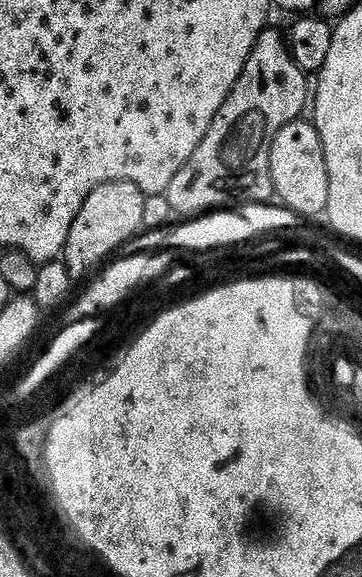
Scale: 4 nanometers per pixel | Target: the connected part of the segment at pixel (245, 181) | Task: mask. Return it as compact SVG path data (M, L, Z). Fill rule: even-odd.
M274 29L262 31L259 41L255 41L255 49L251 49L251 57L247 57L247 65L235 85L231 89L231 97L223 101L223 109L215 113L215 121L211 121L211 129L207 129L207 137L199 141L199 149L191 153L191 161L175 173L175 181L171 181L165 192L167 201L171 201L171 209L177 217L196 217L214 209L225 209L236 199L250 199L253 203L261 203L264 199L273 199L273 178L271 177L271 145L273 138L291 121L302 118L311 103L311 83L308 83L307 72L293 59L293 52L284 34Z

